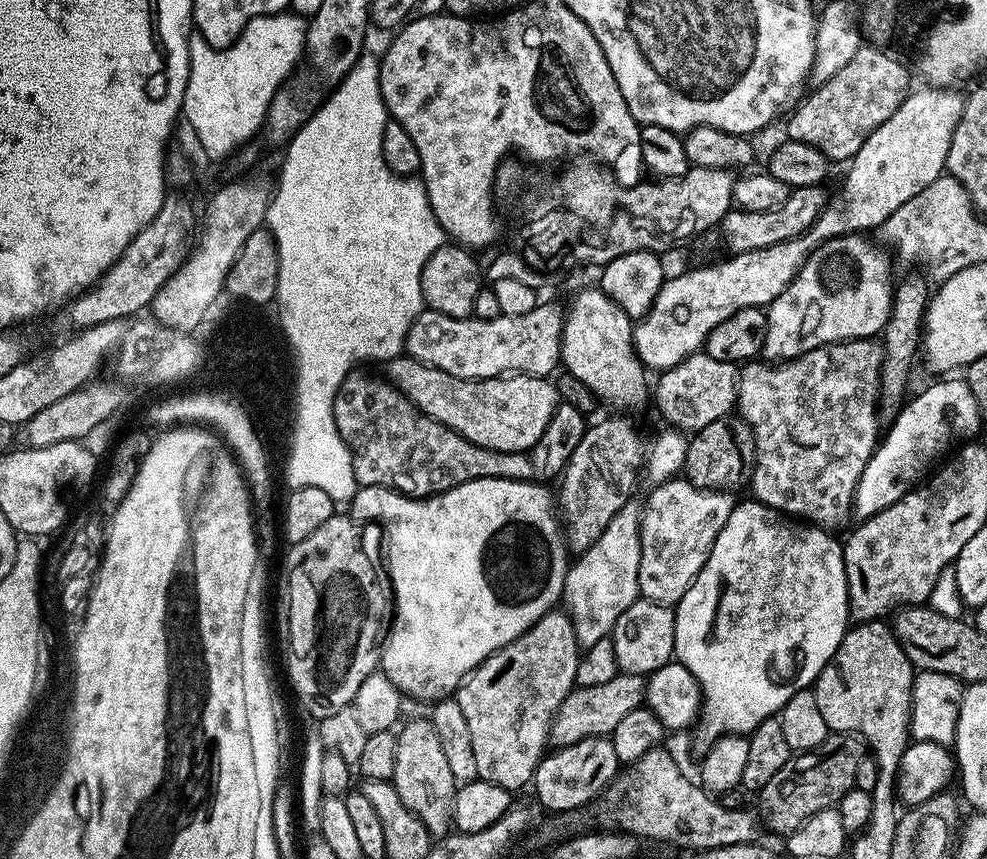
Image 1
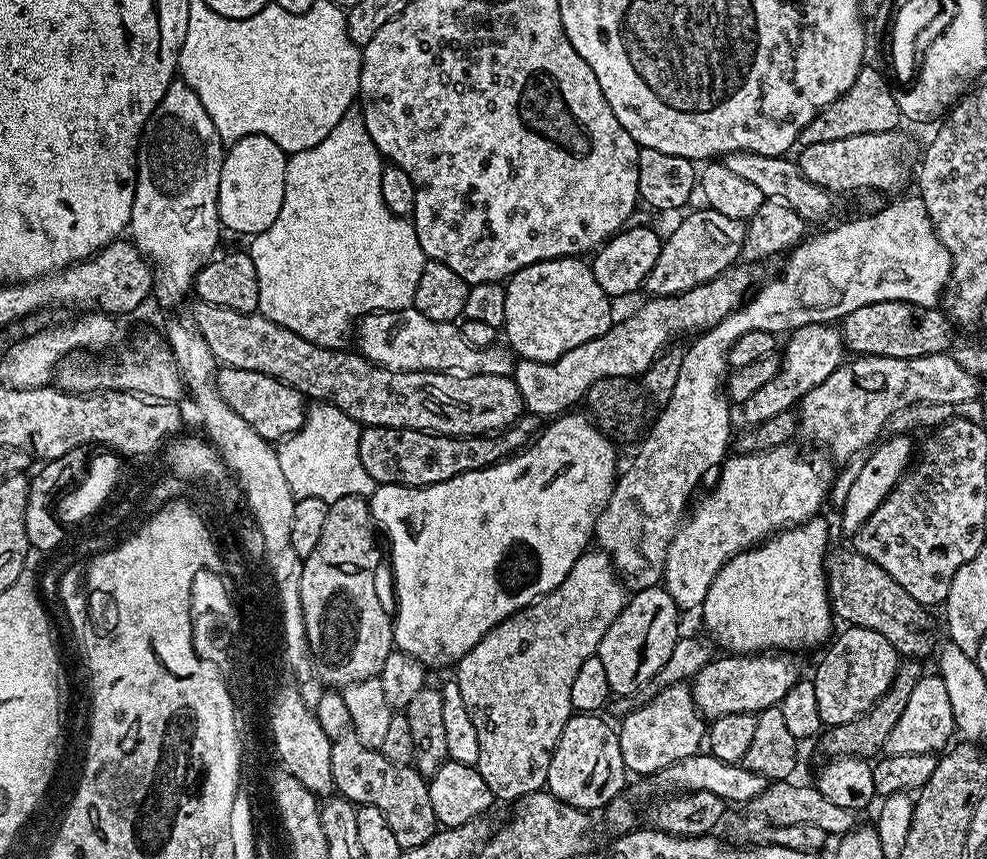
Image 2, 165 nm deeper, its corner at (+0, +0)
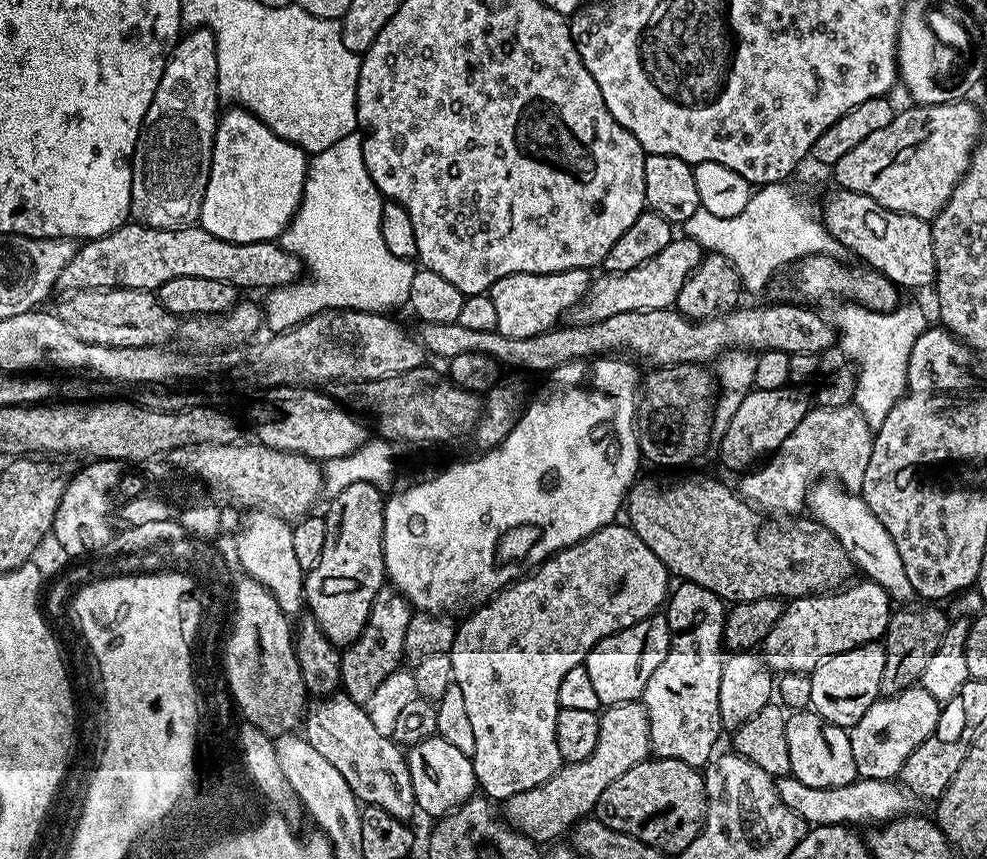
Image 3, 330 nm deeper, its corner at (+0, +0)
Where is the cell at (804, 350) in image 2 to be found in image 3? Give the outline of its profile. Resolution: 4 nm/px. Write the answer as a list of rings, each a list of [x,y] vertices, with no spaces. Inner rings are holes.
[[[785,386],[778,390],[749,392],[746,398],[742,398],[742,406],[734,410],[730,426],[719,433],[721,462],[728,468],[748,470],[776,452],[778,446],[782,446],[782,442],[790,438],[790,430],[794,430],[794,426],[798,426],[798,422],[802,422],[802,418],[810,410],[810,396],[804,391],[800,386]]]

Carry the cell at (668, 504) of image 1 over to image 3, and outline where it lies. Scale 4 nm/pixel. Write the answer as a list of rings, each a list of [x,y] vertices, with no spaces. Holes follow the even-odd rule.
[[[855,406],[813,407],[802,422],[790,430],[790,438],[786,438],[786,442],[782,442],[782,446],[778,446],[778,450],[759,467],[747,473],[747,495],[764,496],[766,503],[784,511],[781,513],[800,514],[806,508],[808,489],[818,477],[831,478],[843,484],[846,491],[859,494],[866,478],[866,466],[870,466],[873,435],[874,430]]]

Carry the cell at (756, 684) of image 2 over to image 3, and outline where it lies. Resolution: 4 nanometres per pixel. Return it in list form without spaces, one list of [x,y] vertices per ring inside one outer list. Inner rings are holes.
[[[867,578],[861,581],[861,584],[852,582],[837,591],[826,592],[822,596],[798,596],[789,599],[782,618],[778,618],[774,630],[766,634],[762,645],[762,659],[769,669],[776,674],[811,673],[812,669],[834,654],[842,654],[851,648],[879,641],[888,628],[888,619],[892,616],[894,604],[889,600],[886,590],[882,590],[882,586],[878,586],[873,580]]]

